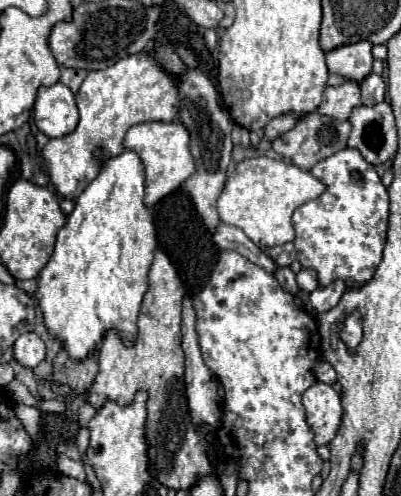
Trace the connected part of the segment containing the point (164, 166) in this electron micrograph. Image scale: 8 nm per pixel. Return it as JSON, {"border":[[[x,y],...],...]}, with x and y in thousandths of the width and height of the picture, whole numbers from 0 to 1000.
{"border":[[[352,248],[332,252],[312,280],[307,296],[337,304],[362,337],[362,397],[357,409],[367,417],[382,417],[397,401],[436,385],[481,345],[486,325],[471,304],[471,268],[451,248]]]}

